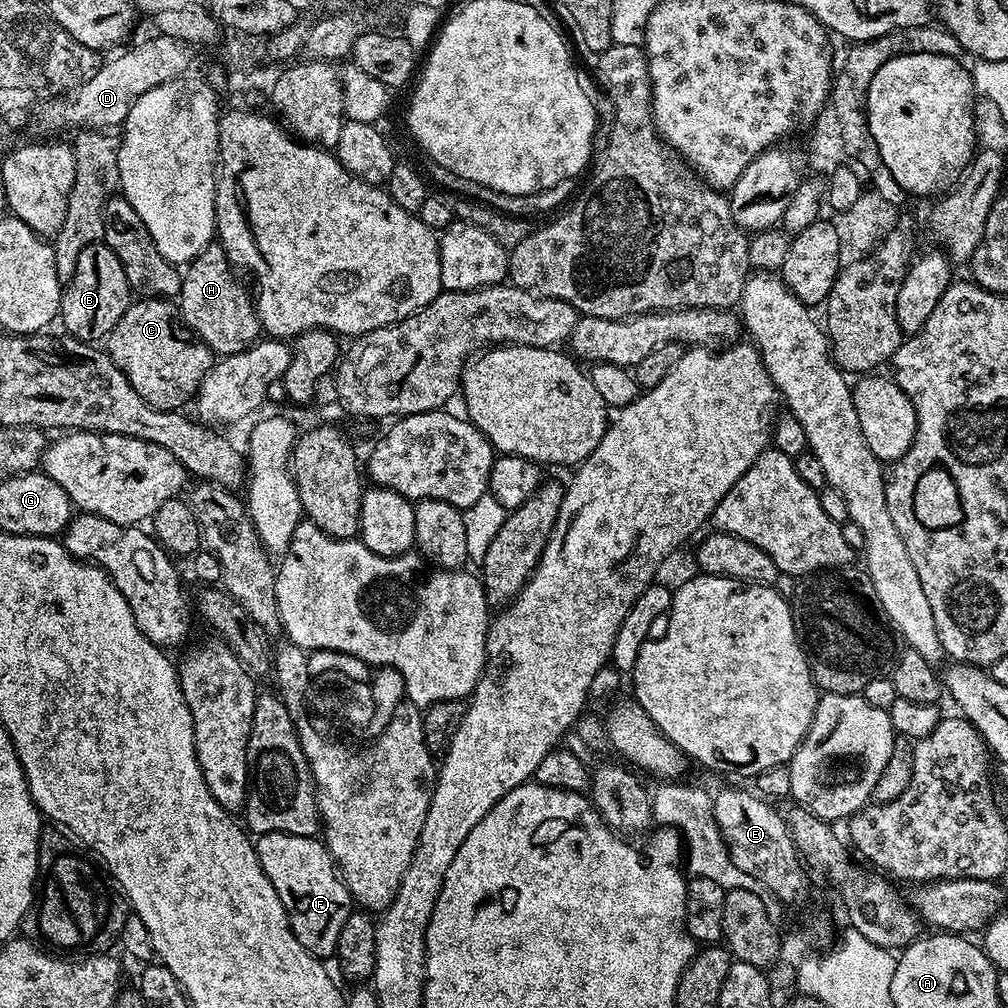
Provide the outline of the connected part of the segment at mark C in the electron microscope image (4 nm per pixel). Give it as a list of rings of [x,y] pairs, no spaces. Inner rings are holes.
[[[140,298],[128,305],[126,314],[118,318],[118,326],[106,337],[106,351],[112,361],[126,374],[130,386],[152,408],[163,412],[183,409],[184,403],[191,401],[199,393],[200,384],[212,369],[214,353],[201,340],[196,339],[184,326],[177,305],[172,300],[159,298]]]

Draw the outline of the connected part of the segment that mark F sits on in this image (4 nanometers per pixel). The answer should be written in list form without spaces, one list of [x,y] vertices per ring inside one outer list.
[[[266,832],[255,841],[255,846],[258,862],[286,910],[294,938],[312,956],[335,957],[338,934],[348,913],[353,911],[354,901],[323,839]]]

